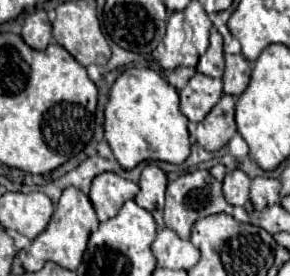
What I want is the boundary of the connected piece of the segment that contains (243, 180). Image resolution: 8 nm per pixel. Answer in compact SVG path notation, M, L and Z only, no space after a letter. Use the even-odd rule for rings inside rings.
M241 169L227 171L223 179L223 193L231 205L245 205L249 201L249 187L251 187L251 179L245 171Z

